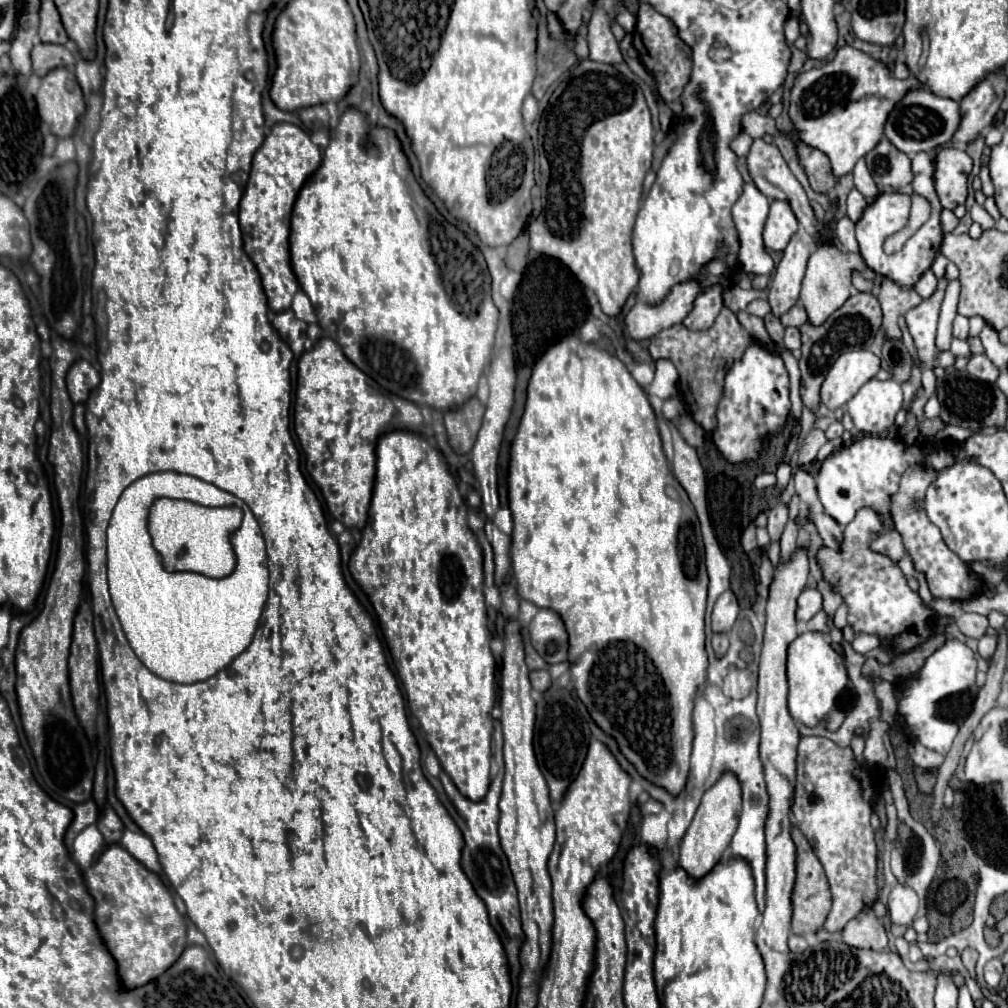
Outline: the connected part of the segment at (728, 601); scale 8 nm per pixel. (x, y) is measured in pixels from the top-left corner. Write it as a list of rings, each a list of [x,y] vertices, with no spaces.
[[[725,590],[717,598],[715,608],[713,608],[713,616],[711,616],[713,632],[729,632],[737,620],[737,614],[739,614],[739,604],[737,604],[735,594],[731,590]]]

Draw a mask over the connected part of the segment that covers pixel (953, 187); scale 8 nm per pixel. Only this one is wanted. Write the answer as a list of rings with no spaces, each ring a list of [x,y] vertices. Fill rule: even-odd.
[[[947,146],[935,158],[935,190],[943,208],[953,210],[965,204],[967,198],[967,176],[971,172],[971,158],[965,150]]]

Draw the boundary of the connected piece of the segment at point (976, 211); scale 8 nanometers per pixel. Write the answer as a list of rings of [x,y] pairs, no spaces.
[[[975,204],[973,208],[971,208],[971,218],[975,220],[975,222],[979,222],[981,224],[981,228],[983,230],[989,230],[989,228],[993,228],[993,224],[995,224],[995,220],[989,216],[989,212],[981,206],[981,204]]]

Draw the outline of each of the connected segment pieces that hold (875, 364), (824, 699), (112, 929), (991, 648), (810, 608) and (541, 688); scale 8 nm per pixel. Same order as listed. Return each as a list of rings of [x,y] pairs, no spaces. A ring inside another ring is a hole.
[[[855,350],[841,354],[831,366],[823,386],[821,386],[821,404],[829,410],[837,410],[847,400],[851,400],[857,390],[875,378],[879,372],[879,358],[867,350]]]
[[[805,632],[797,636],[787,652],[789,678],[789,714],[801,724],[815,728],[829,714],[835,698],[847,684],[847,670],[841,656],[829,646],[821,632]]]
[[[111,844],[99,856],[99,860],[91,868],[87,868],[83,872],[83,878],[85,878],[85,886],[87,886],[89,894],[95,900],[95,924],[97,924],[97,930],[101,934],[103,944],[107,946],[107,950],[111,952],[111,956],[117,962],[119,982],[121,982],[121,986],[125,990],[133,990],[133,988],[149,984],[151,980],[161,976],[165,970],[169,970],[179,960],[179,956],[187,948],[185,918],[181,918],[181,914],[177,912],[173,896],[169,894],[167,886],[161,882],[161,878],[155,872],[147,870],[141,862],[137,862],[119,844]]]
[[[985,634],[985,636],[979,640],[979,656],[989,662],[991,656],[993,656],[993,652],[995,652],[995,646],[997,646],[997,638]]]
[[[805,592],[805,600],[803,600],[803,608],[797,610],[797,618],[799,620],[809,620],[811,616],[815,616],[821,610],[821,594],[819,592]]]
[[[535,670],[529,674],[529,680],[531,680],[531,686],[537,690],[537,692],[547,692],[549,686],[551,686],[551,676],[547,670]]]

